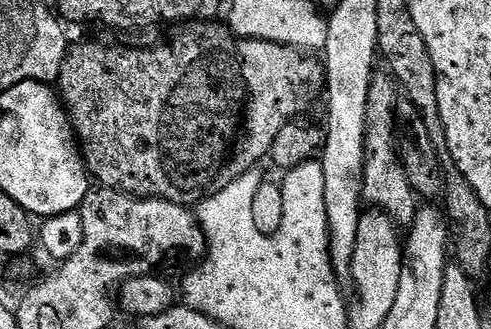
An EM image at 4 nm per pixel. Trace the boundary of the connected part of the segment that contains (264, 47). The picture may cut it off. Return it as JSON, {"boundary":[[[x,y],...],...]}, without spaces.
{"boundary":[[[190,21],[182,25],[181,30],[170,42],[162,46],[153,46],[150,50],[136,50],[133,46],[104,46],[101,42],[85,42],[66,53],[59,79],[59,97],[73,123],[73,132],[80,143],[85,165],[92,177],[97,178],[107,190],[121,190],[134,198],[162,198],[164,202],[174,202],[180,206],[196,207],[204,198],[227,188],[239,176],[254,169],[270,157],[275,136],[285,125],[292,123],[299,110],[299,104],[305,97],[317,98],[326,93],[325,68],[316,57],[306,56],[293,46],[280,46],[278,42],[265,42],[261,38],[239,38],[228,25],[217,22]]]}

